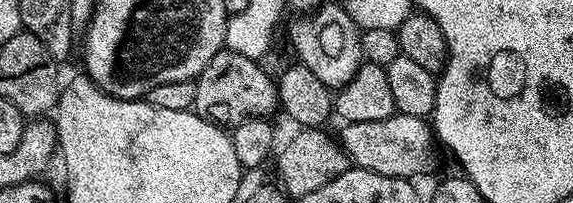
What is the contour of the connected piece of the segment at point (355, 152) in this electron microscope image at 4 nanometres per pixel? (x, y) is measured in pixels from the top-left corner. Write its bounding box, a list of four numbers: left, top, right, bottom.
[341,113,432,179]

